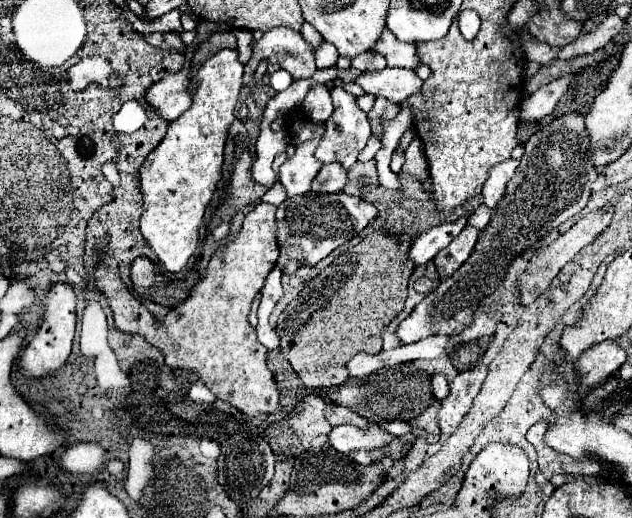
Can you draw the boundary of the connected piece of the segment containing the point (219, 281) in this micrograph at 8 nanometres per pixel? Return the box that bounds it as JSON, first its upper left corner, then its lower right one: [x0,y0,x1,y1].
[95,203,279,417]

